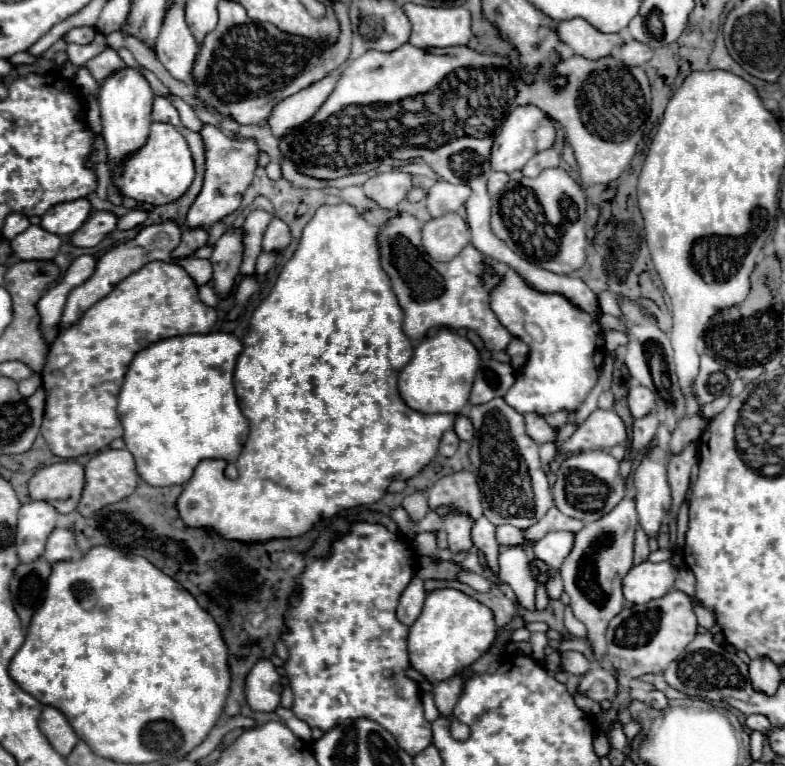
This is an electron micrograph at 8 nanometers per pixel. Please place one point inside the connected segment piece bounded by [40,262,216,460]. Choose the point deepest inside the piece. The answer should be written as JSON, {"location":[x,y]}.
{"location":[85,367]}

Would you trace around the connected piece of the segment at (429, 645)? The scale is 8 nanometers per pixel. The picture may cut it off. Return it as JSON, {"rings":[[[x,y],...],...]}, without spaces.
{"rings":[[[434,590],[426,596],[424,610],[418,620],[410,626],[408,634],[408,656],[410,666],[418,670],[430,684],[450,680],[464,668],[472,666],[494,642],[496,624],[492,612],[478,600],[466,596],[460,590]]]}

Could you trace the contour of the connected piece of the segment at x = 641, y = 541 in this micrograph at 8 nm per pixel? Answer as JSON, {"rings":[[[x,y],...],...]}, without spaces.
{"rings":[[[638,528],[638,534],[636,534],[636,540],[634,540],[634,564],[640,564],[648,558],[650,554],[650,548],[648,548],[648,536],[644,534],[642,528]]]}

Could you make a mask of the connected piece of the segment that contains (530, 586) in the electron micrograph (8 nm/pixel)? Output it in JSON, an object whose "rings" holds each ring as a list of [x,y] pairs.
{"rings":[[[510,548],[500,554],[498,564],[500,564],[500,578],[514,590],[518,602],[534,610],[534,576],[530,572],[530,560],[532,560],[530,550],[520,550],[520,548]]]}

